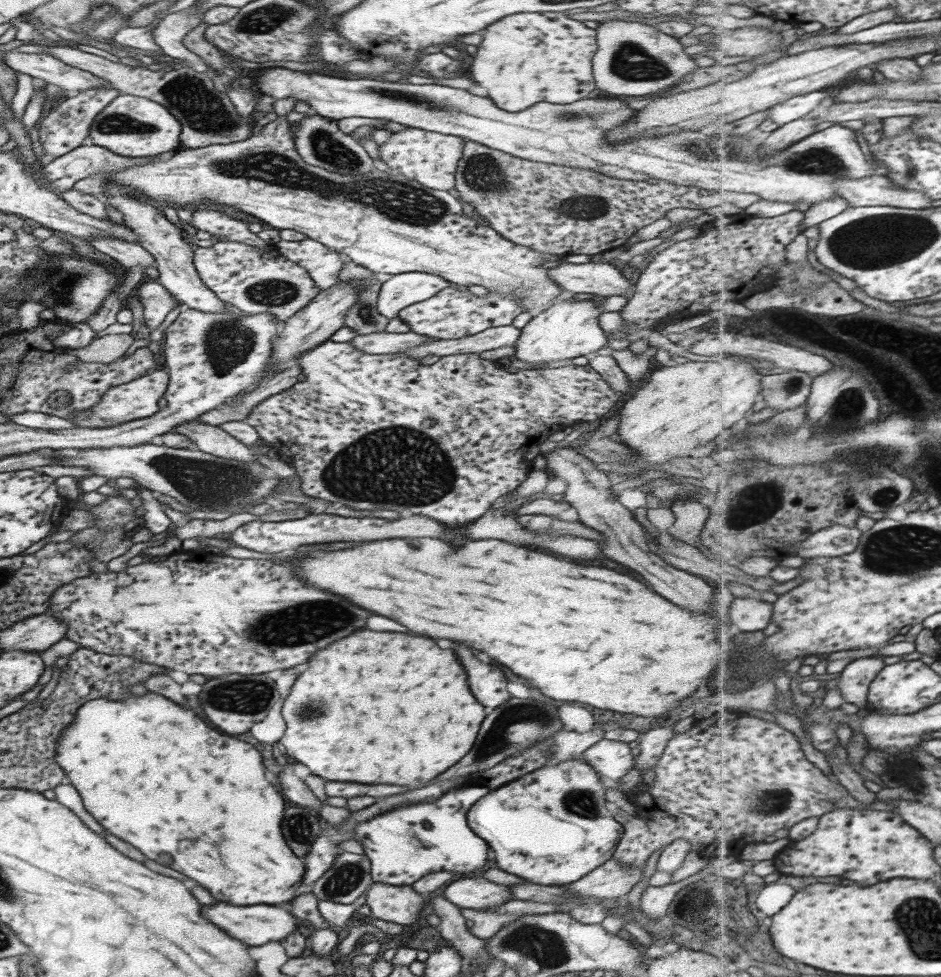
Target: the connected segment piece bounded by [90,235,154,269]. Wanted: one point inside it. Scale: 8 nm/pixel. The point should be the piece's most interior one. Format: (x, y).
(127, 254)

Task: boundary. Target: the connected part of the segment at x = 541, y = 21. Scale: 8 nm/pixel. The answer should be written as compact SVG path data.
M522 12L504 16L481 30L482 40L476 46L468 67L475 85L487 90L487 98L497 108L519 112L535 103L569 104L596 92L592 77L591 59L596 49L596 30L561 13Z

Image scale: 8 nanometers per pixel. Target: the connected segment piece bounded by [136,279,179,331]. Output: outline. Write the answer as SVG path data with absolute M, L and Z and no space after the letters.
M143 280L136 291L142 304L144 324L151 331L165 320L169 310L173 310L179 304L156 280Z

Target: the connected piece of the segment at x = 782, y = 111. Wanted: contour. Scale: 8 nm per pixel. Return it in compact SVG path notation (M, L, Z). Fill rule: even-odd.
M822 90L805 93L801 96L794 96L781 104L776 104L773 108L769 108L767 117L778 122L780 126L783 126L788 122L807 116L809 112L815 110L825 98L827 98L827 92Z

